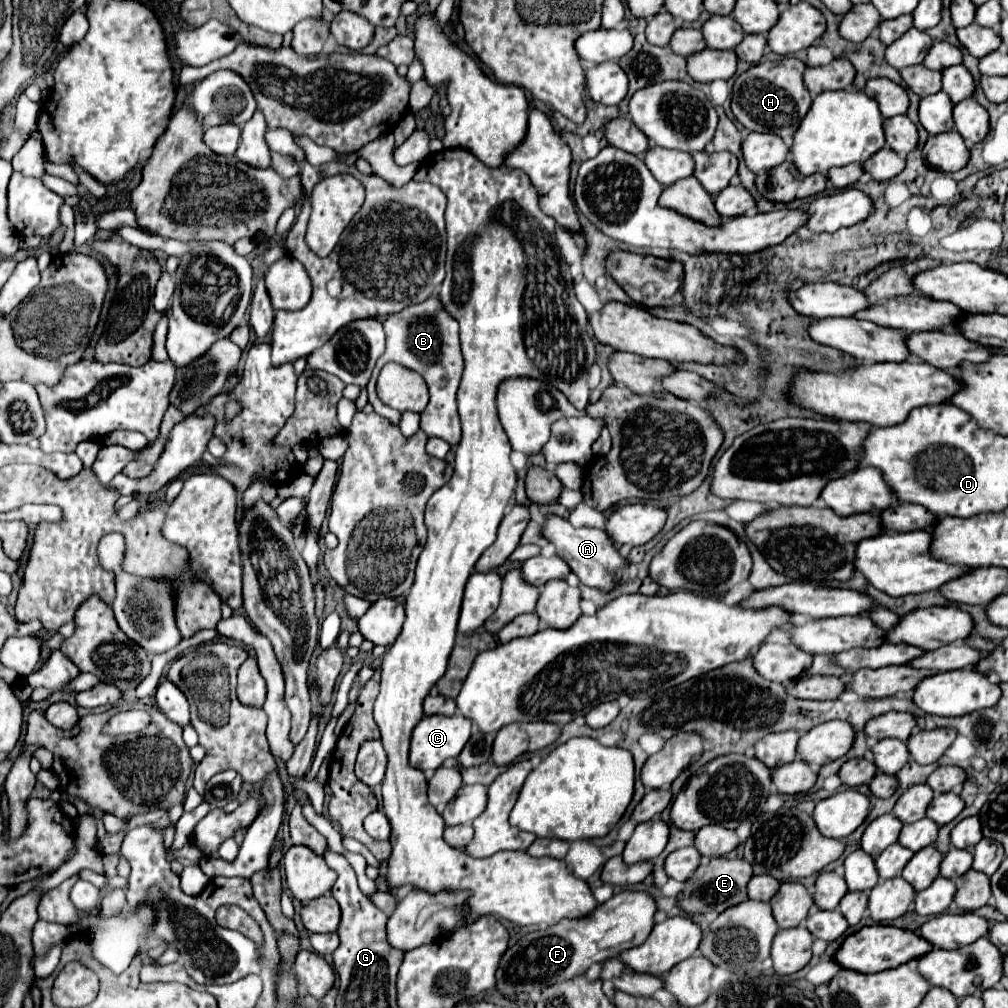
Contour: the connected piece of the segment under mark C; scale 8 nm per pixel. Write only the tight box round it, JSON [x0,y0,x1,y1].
[409,715,471,769]

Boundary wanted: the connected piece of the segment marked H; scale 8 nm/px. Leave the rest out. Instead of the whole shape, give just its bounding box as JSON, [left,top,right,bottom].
[731,57,813,145]

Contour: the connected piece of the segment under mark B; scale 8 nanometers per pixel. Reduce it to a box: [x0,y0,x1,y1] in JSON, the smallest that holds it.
[367,295,463,445]

